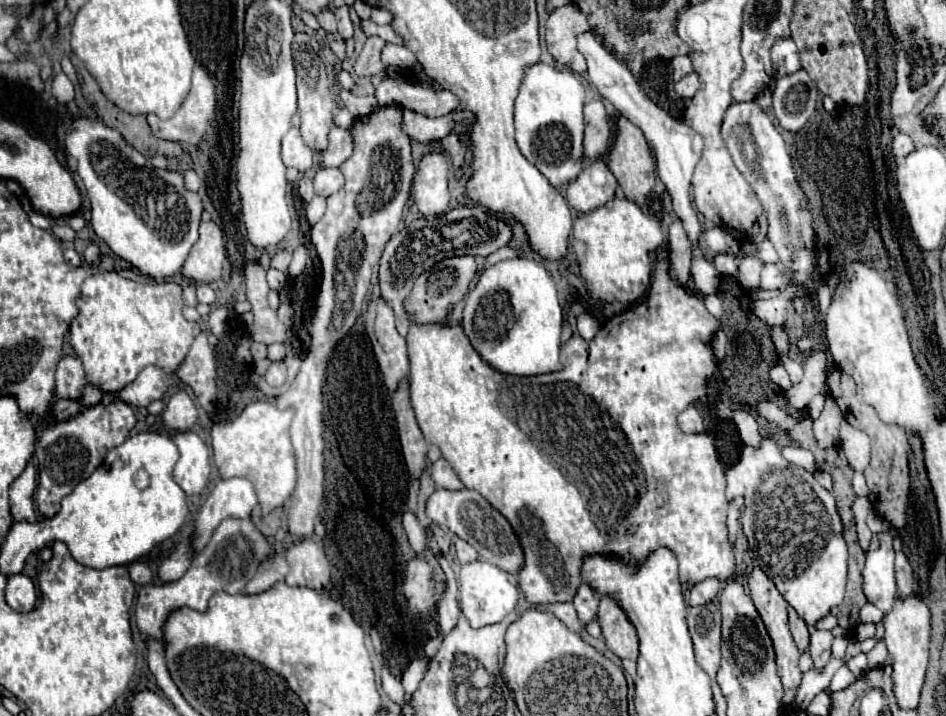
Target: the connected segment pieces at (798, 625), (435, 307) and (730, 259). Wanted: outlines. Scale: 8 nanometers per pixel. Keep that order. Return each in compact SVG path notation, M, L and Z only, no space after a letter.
M790 606L788 608L788 614L790 614L790 630L792 630L792 636L794 636L794 642L798 646L800 652L808 650L808 644L810 644L810 632L808 632L808 626L806 622L796 614L796 610Z
M454 256L454 258L446 258L446 260L438 262L436 266L432 266L430 270L426 270L418 276L414 290L412 290L410 298L406 300L408 314L414 314L418 324L446 322L454 304L458 300L462 300L462 296L468 292L470 282L476 276L476 272L478 272L478 264L476 264L474 256Z
M716 254L716 256L714 256L714 266L716 266L716 270L718 270L721 275L731 276L740 284L734 256L729 254Z

